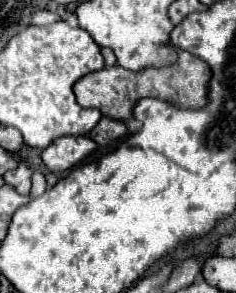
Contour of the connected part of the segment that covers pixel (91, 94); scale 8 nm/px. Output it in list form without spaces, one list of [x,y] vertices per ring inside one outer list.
[[[176,50],[176,56],[178,56],[178,60],[174,64],[148,66],[140,72],[132,72],[122,66],[110,66],[110,68],[98,70],[98,72],[90,72],[74,84],[76,100],[80,106],[98,108],[104,116],[110,116],[116,120],[132,118],[134,102],[140,98],[146,98],[146,96],[178,102],[178,106],[182,106],[182,108],[202,108],[206,104],[210,68],[206,64],[202,64],[202,60],[194,58],[192,54],[188,54],[184,50]]]

